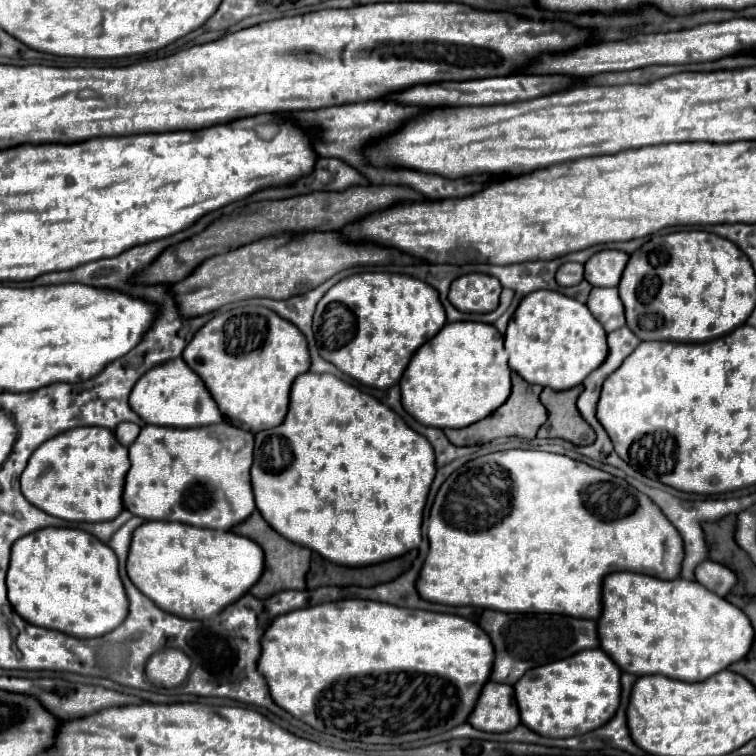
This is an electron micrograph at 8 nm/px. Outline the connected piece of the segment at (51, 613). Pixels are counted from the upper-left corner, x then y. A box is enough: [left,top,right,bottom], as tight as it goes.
[6,527,128,639]

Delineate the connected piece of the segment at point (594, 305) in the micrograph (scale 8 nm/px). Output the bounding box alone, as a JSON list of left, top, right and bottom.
[588,287,626,333]

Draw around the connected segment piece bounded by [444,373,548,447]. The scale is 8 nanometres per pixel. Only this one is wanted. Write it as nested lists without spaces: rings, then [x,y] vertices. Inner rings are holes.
[[[512,373],[512,395],[508,397],[508,401],[502,407],[498,407],[498,411],[494,411],[488,419],[482,419],[482,421],[470,425],[466,429],[446,429],[444,433],[450,439],[450,443],[454,443],[458,447],[480,445],[480,443],[488,443],[488,441],[498,439],[498,437],[526,437],[526,439],[534,439],[538,427],[548,417],[544,405],[538,399],[540,393],[542,393],[542,387],[530,385],[522,377],[518,377],[518,373]],[[496,433],[504,433],[504,435],[496,435]]]

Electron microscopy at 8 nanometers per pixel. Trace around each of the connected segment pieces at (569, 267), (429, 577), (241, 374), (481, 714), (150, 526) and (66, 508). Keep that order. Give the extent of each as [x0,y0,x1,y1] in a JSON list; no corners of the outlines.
[[556,263,584,287],[416,449,682,619],[182,307,310,433],[468,681,520,733],[126,521,264,621],[22,427,130,523]]

